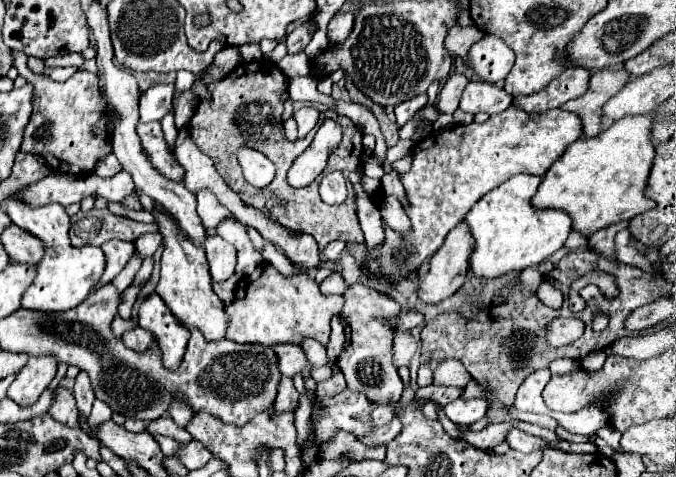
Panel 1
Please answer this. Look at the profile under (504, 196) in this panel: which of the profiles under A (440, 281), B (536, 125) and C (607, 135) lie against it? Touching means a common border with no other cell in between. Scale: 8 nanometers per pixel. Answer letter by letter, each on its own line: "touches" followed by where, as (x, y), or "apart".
A: touches (473, 242)
B: touches (499, 185)
C: touches (551, 208)

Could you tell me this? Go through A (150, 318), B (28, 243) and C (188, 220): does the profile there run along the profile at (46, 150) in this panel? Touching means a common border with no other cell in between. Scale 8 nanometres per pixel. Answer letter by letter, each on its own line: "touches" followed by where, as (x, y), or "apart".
A: apart
B: apart
C: touches (104, 97)

